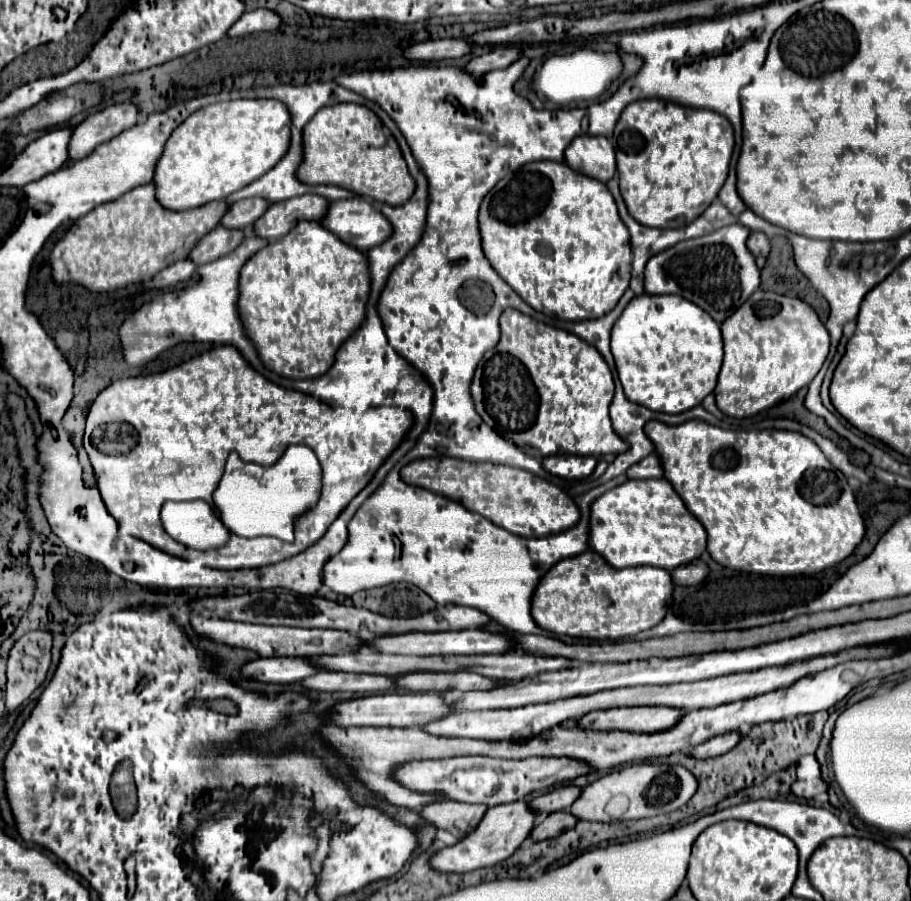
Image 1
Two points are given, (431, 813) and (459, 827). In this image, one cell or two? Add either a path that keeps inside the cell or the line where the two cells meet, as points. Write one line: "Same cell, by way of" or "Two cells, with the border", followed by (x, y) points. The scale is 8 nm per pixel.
Same cell, by way of (460, 820)

